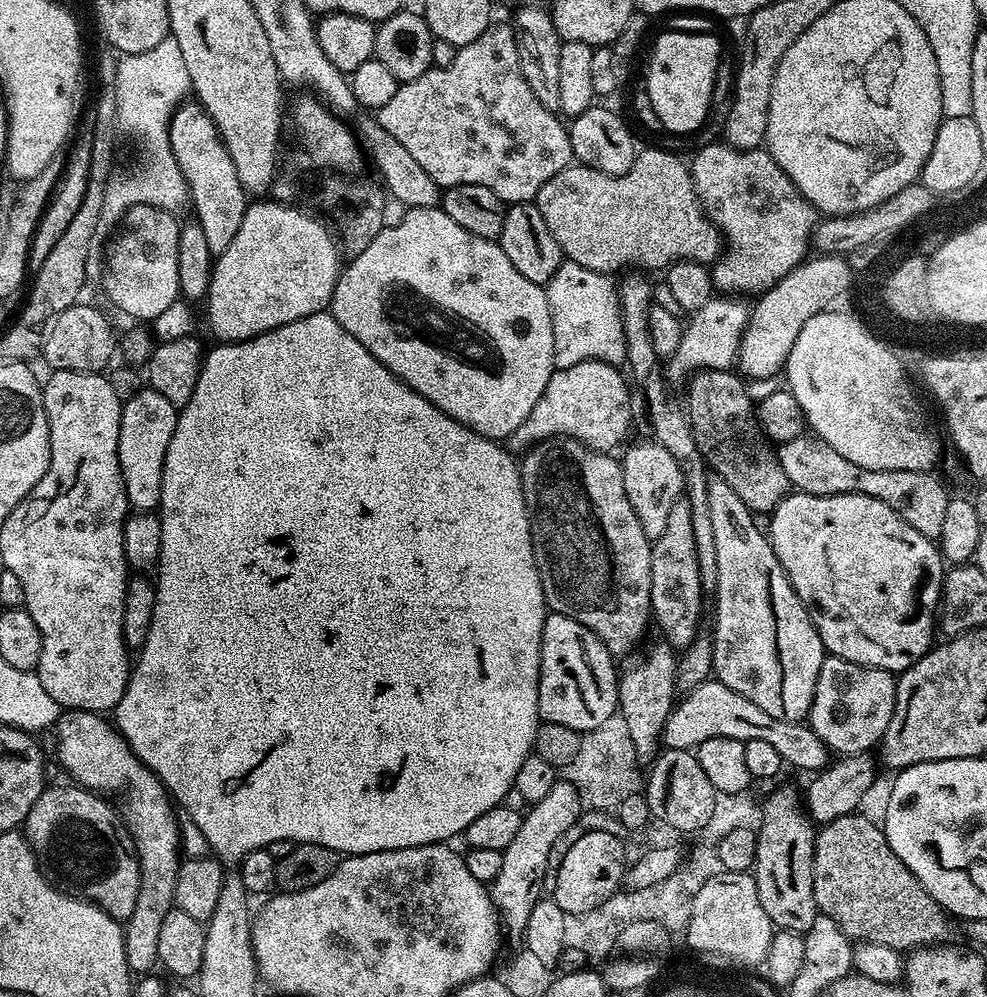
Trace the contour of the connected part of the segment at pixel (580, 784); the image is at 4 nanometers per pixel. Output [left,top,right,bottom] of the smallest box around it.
[562,710,642,811]

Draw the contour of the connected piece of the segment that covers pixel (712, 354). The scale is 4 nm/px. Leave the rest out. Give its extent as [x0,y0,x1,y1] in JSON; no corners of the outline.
[670,294,750,377]

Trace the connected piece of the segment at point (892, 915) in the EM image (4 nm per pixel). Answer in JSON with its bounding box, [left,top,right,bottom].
[813,814,953,954]

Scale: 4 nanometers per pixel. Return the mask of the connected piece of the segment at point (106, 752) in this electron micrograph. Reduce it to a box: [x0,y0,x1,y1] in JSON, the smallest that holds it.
[54,711,182,974]

